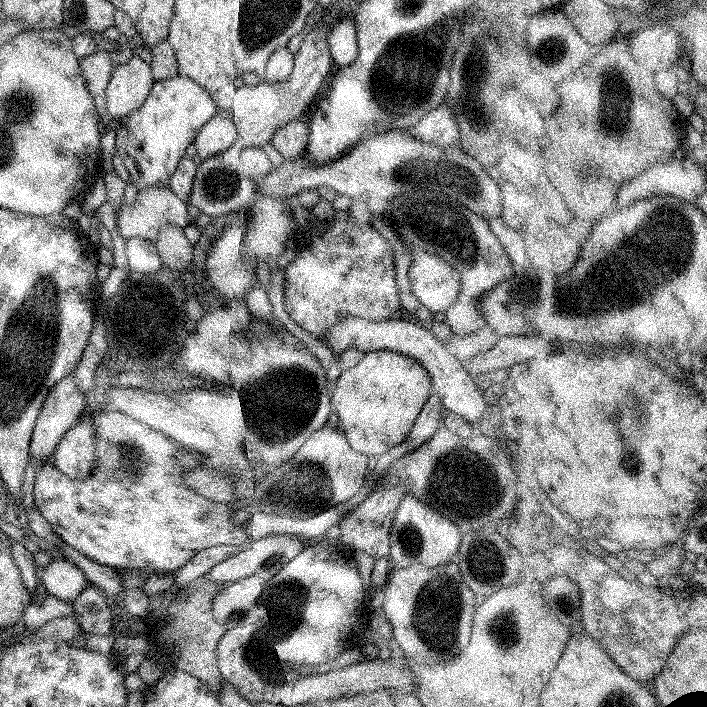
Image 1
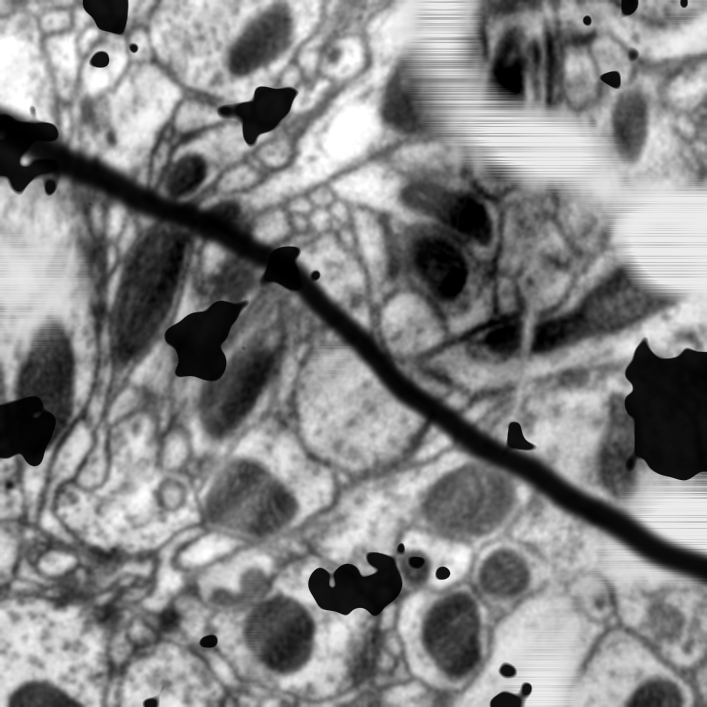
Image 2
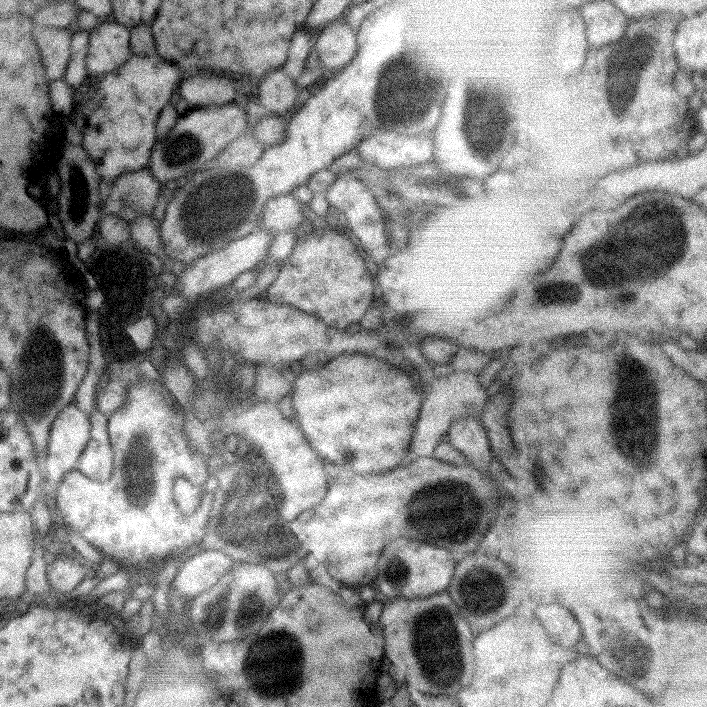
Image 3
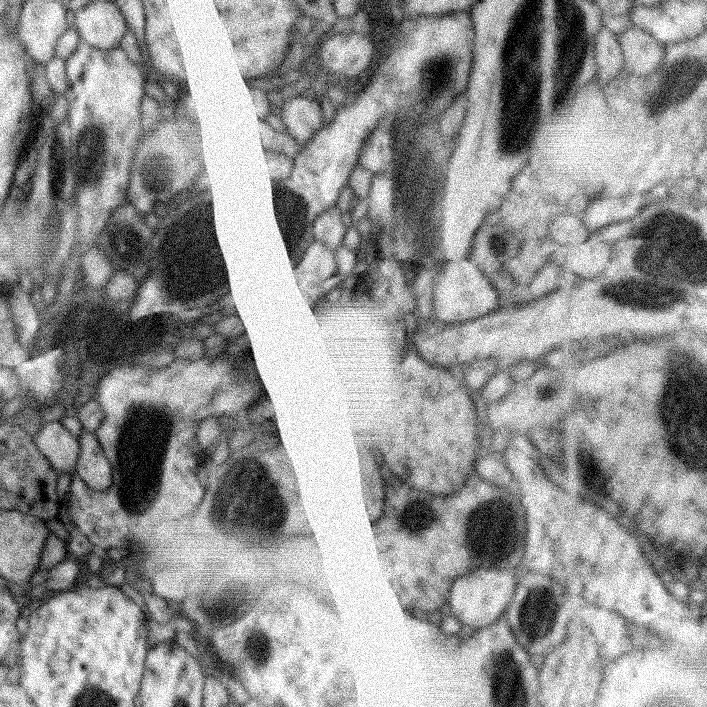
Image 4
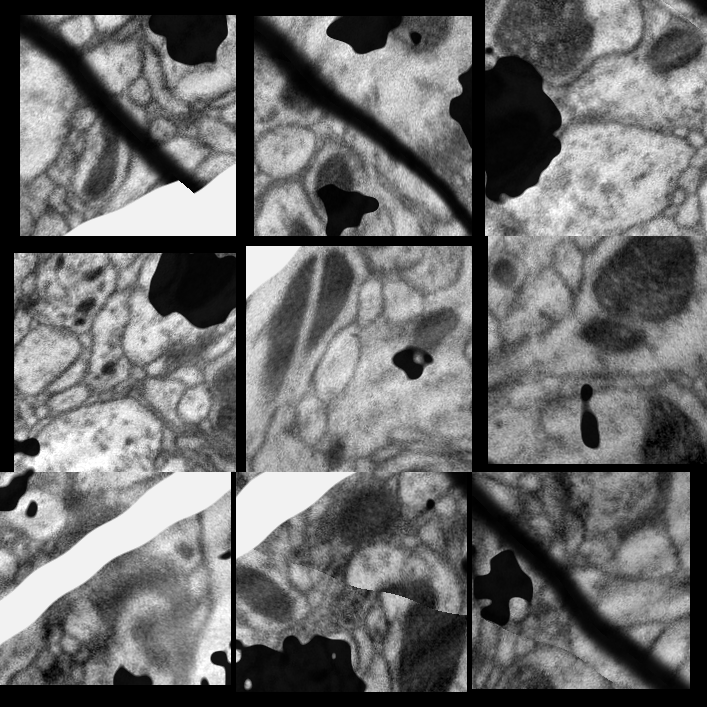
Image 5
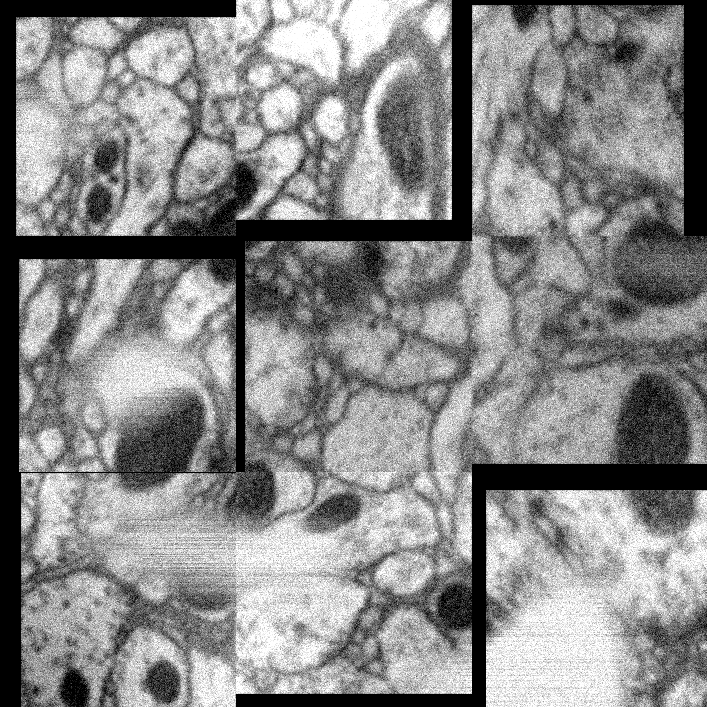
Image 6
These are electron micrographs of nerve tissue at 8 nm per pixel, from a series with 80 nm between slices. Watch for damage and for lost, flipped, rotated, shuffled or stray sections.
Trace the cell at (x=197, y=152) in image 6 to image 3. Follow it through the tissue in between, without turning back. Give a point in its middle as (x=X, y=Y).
(x=200, y=134)

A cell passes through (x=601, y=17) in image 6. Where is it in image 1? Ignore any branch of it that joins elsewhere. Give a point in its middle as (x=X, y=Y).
(x=597, y=20)

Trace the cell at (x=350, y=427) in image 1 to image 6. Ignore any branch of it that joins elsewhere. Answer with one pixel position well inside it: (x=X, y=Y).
(x=377, y=448)

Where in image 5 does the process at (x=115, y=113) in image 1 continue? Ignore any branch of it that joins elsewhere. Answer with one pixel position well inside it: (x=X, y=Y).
(x=112, y=67)

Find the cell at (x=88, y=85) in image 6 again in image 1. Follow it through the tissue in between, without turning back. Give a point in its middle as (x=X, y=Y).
(x=97, y=70)

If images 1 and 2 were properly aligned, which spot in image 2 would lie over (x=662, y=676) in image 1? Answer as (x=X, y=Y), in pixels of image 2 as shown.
(x=701, y=674)

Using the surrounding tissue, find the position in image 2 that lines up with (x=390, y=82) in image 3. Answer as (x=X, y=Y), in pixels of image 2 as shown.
(x=406, y=81)

